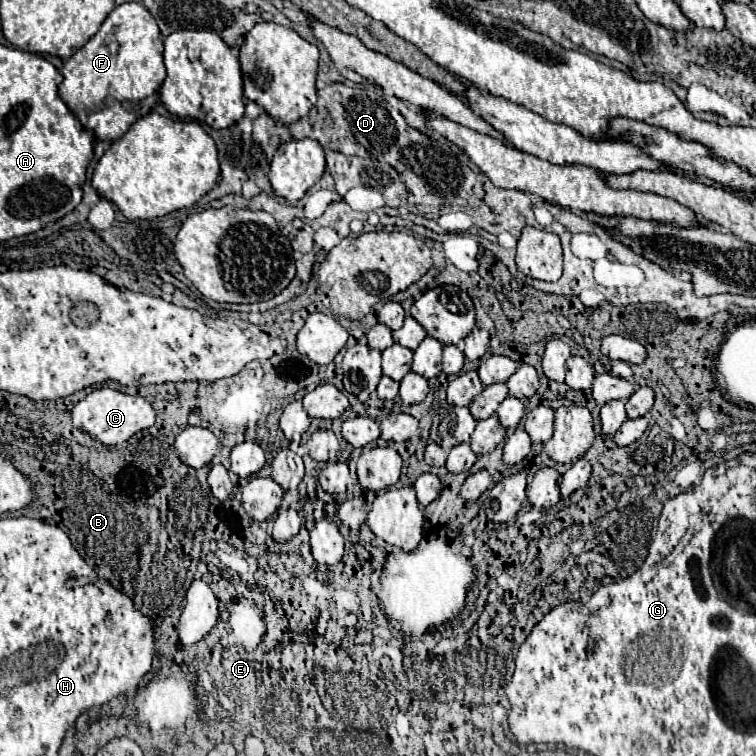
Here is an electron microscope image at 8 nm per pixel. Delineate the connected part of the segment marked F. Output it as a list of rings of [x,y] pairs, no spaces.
[[[125,2],[121,6],[115,6],[101,24],[99,32],[63,64],[61,74],[63,82],[59,86],[59,94],[81,120],[81,124],[93,130],[93,134],[101,140],[121,138],[121,134],[125,134],[125,130],[129,130],[129,126],[137,122],[137,118],[143,118],[153,110],[161,84],[167,76],[163,64],[163,36],[155,18],[149,14],[149,10],[145,10],[145,6],[141,6],[141,2]]]

